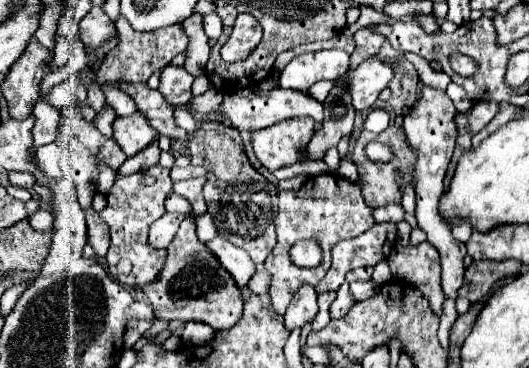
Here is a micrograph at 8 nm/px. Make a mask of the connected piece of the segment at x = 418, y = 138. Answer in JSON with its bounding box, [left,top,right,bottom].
[404,86,466,350]

